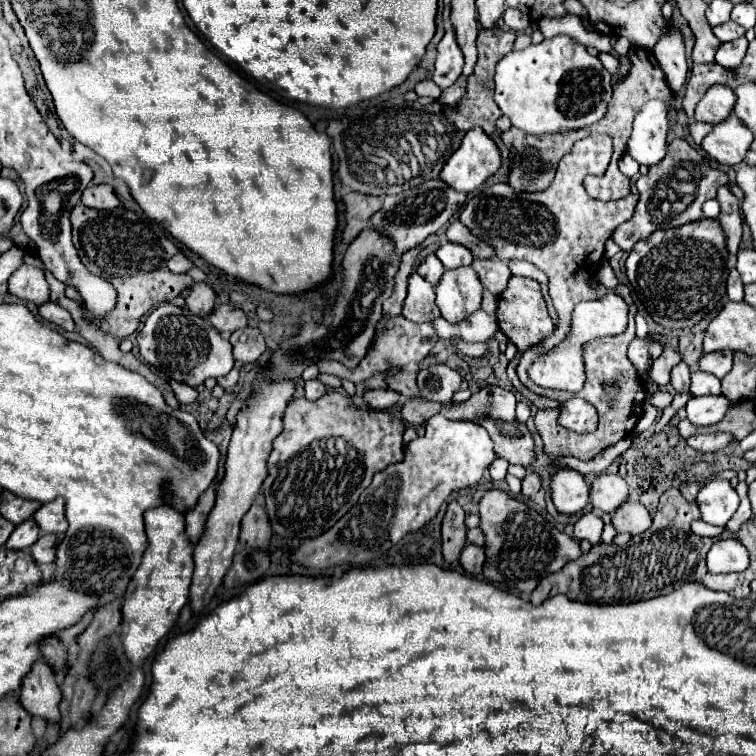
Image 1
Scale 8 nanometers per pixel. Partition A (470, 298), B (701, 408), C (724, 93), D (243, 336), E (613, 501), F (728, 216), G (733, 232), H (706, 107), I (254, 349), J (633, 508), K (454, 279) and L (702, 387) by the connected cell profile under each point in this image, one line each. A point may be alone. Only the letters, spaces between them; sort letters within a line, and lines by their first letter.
A K
B
C H
D I
E
F G
J
L

